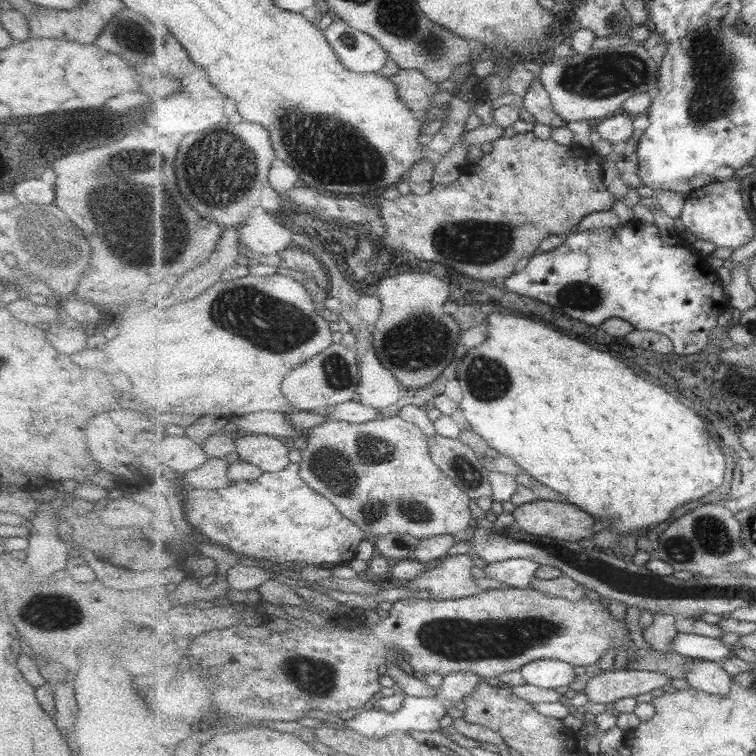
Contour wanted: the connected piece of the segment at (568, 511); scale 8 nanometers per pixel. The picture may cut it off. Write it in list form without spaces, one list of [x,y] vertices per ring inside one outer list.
[[[539,500],[535,503],[525,504],[517,508],[511,516],[522,526],[523,531],[539,536],[566,538],[571,542],[579,542],[579,540],[583,540],[583,538],[594,534],[593,526],[595,526],[595,516],[569,503],[561,504]]]

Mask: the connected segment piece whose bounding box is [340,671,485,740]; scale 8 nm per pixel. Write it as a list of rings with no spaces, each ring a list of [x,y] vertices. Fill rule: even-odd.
[[[454,672],[448,674],[443,678],[443,682],[437,693],[429,698],[415,698],[414,696],[405,696],[403,705],[395,712],[389,713],[380,708],[373,708],[369,710],[359,709],[358,713],[350,719],[341,721],[340,726],[357,731],[359,734],[366,736],[367,738],[373,738],[379,740],[385,738],[392,732],[411,732],[411,730],[417,730],[417,732],[437,732],[439,730],[439,720],[447,714],[449,708],[453,708],[455,701],[460,700],[463,702],[464,696],[471,694],[477,685],[485,683],[481,680],[482,676],[471,672]]]

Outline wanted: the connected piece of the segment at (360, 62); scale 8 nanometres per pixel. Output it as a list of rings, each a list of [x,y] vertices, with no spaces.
[[[335,19],[324,35],[340,61],[353,72],[380,73],[390,58],[373,35],[356,30],[340,19]]]

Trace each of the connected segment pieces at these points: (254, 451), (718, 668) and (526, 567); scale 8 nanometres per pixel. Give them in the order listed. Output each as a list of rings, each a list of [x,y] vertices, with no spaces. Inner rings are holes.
[[[244,435],[236,441],[236,452],[241,460],[259,465],[264,472],[285,470],[290,464],[291,442],[266,435]]]
[[[693,659],[685,676],[689,686],[714,695],[729,694],[733,677],[720,662],[703,659]]]
[[[513,558],[496,563],[486,563],[484,572],[488,578],[508,583],[513,587],[527,588],[531,584],[531,578],[536,576],[540,564],[527,558]]]

